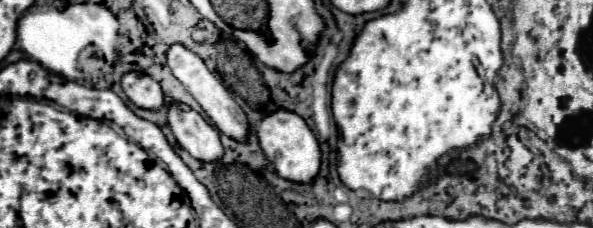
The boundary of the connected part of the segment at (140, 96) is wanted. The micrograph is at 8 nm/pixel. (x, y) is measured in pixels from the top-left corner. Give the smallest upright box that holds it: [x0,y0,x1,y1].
[122,72,164,110]

